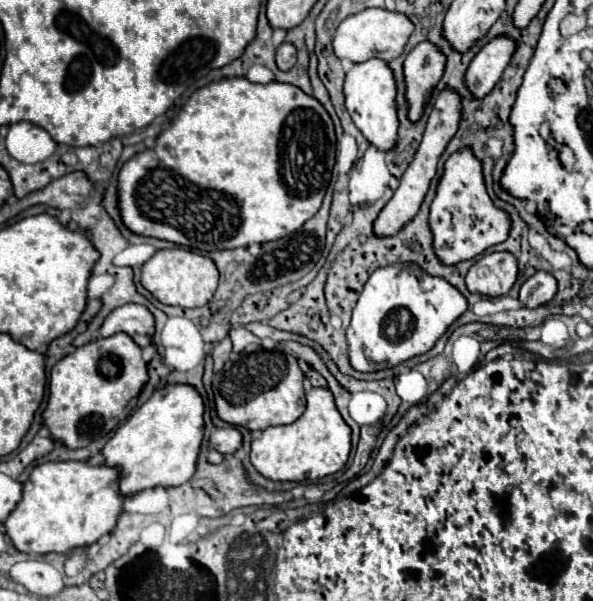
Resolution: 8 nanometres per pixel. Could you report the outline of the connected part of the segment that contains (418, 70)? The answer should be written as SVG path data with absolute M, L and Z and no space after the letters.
M419 43L419 47L407 55L403 63L403 75L407 87L407 117L417 123L423 115L423 107L427 105L431 91L443 75L443 55L439 55L431 43Z

